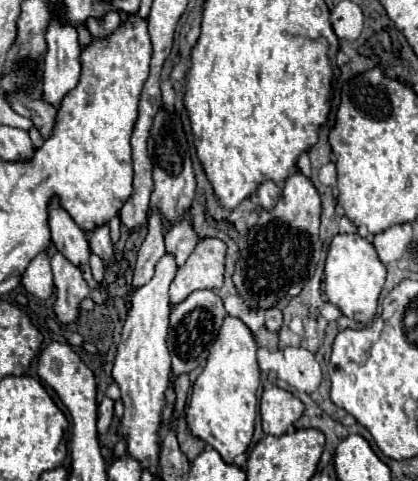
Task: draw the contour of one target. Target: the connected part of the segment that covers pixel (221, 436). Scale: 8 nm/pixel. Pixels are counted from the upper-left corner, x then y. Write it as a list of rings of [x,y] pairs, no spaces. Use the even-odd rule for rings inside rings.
[[[226,316],[224,326],[210,350],[208,362],[202,374],[192,384],[190,406],[186,410],[188,428],[192,436],[212,446],[226,464],[232,464],[238,454],[246,452],[252,440],[260,386],[256,350],[258,346],[248,326],[238,318]]]

